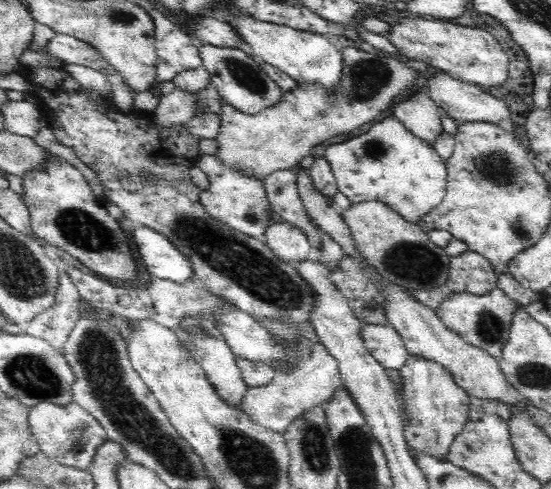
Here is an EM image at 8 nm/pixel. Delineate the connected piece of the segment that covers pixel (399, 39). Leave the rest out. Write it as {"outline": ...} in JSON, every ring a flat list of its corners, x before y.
{"outline":[[366,16,360,20,360,25,366,30,387,37,401,54,439,68,457,79,472,82,478,86,498,88,498,86,504,86,510,78,508,76,510,72,508,54,502,50,498,40,482,28,462,26,456,21,426,20,418,17,403,18,393,26,375,16]]}

